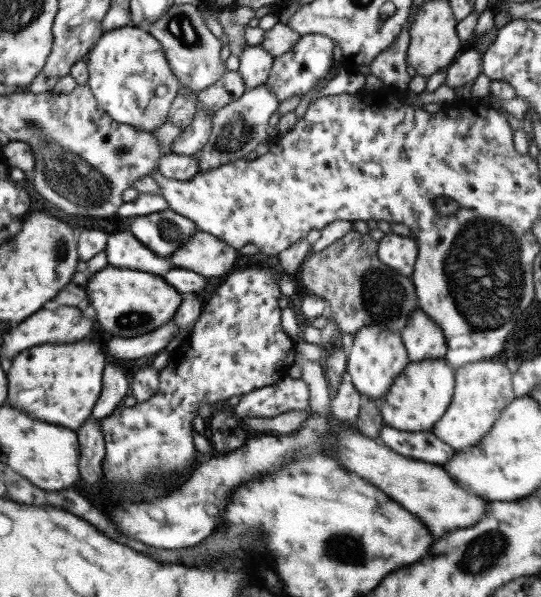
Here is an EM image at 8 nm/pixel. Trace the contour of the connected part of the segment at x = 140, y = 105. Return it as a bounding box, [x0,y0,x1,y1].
[86,26,181,133]

